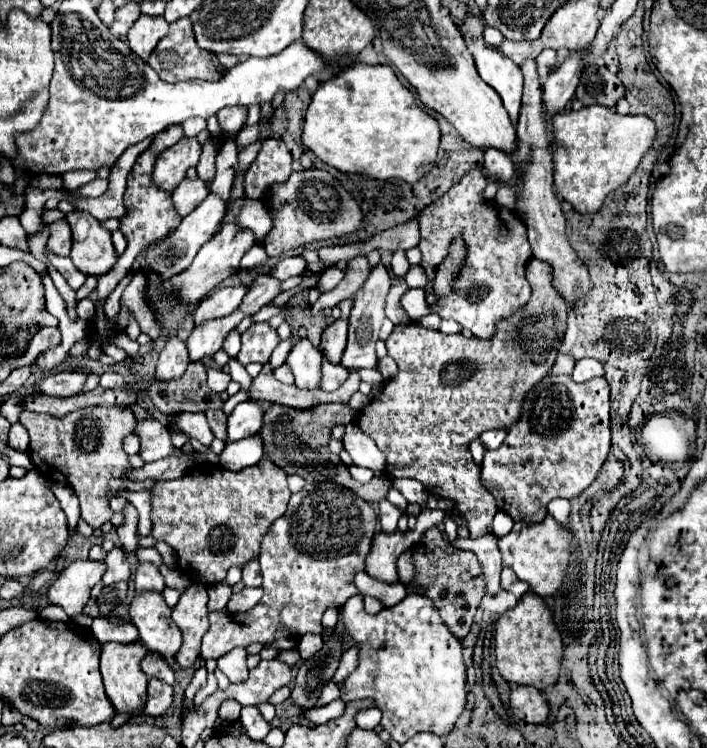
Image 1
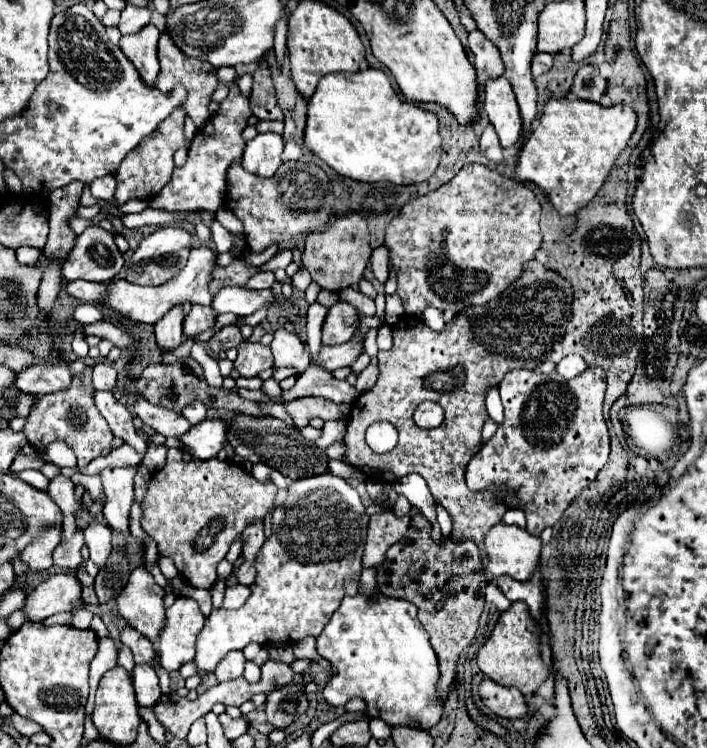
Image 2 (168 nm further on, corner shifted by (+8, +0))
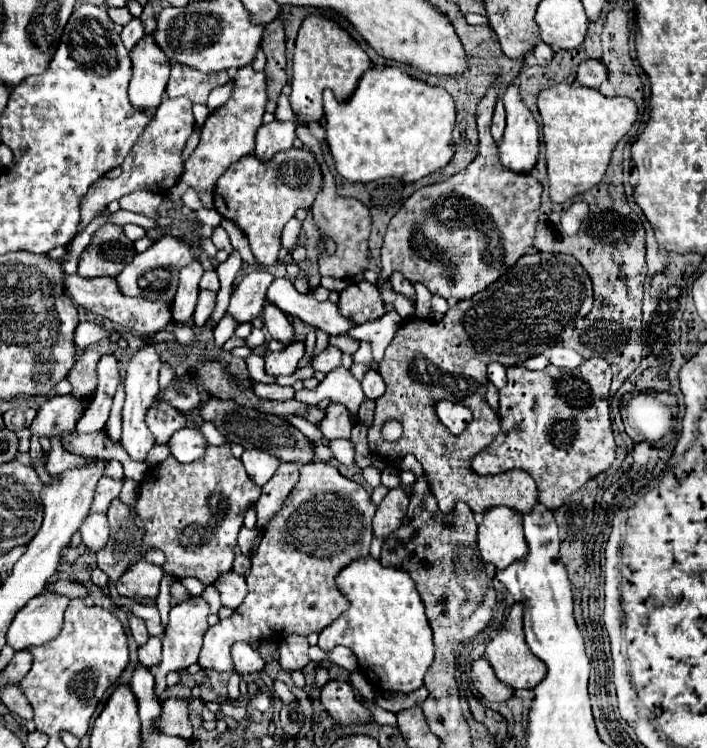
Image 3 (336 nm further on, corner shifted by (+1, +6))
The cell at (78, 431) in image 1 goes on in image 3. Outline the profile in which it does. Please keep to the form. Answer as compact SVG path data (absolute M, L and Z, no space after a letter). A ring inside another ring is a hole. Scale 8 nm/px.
M82 351L76 357L76 365L68 373L68 381L72 385L72 395L74 397L84 397L84 403L92 399L96 393L96 365L100 361L98 351Z

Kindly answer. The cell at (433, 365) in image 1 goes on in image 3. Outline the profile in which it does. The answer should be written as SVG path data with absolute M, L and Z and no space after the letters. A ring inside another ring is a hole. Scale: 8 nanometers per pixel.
M534 253L520 257L520 261L488 289L458 301L440 323L416 317L404 321L378 365L386 393L376 399L368 443L372 443L376 455L388 463L412 453L422 463L442 513L452 513L456 501L464 501L476 515L496 505L530 513L538 497L536 483L526 471L513 469L480 477L470 467L472 457L476 457L486 443L492 443L500 431L498 417L484 401L484 389L488 385L486 367L492 361L504 367L522 365L526 359L548 351L556 343L558 331L590 309L592 283L582 265L570 255ZM438 399L466 405L472 411L474 419L460 435L454 437L436 417L432 401ZM386 419L402 421L404 435L400 441L386 443L380 437L380 427Z

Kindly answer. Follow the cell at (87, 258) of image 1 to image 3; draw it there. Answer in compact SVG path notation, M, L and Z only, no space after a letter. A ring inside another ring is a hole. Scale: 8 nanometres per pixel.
M106 223L94 235L78 259L80 277L116 277L132 259L134 243L122 233L122 227Z

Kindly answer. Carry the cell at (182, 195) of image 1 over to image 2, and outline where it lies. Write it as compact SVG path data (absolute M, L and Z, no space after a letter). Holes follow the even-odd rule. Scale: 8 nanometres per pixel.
M237 85L229 89L227 99L221 101L217 113L209 117L209 121L197 129L191 145L189 157L183 167L173 171L171 181L165 189L161 189L153 199L147 201L153 209L165 211L217 211L225 199L225 173L233 161L239 161L245 149L245 141L241 137L243 129L247 127L247 119L251 117L251 103L249 97L241 93Z

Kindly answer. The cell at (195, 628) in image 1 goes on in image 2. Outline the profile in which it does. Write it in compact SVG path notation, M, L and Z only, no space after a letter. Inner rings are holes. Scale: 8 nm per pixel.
M177 597L167 609L165 627L157 641L159 665L165 671L179 671L195 657L195 637L203 629L205 617L195 599Z

